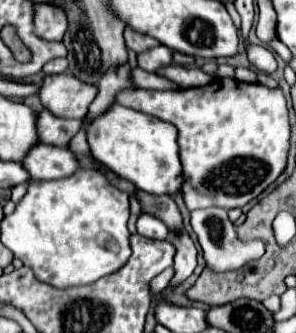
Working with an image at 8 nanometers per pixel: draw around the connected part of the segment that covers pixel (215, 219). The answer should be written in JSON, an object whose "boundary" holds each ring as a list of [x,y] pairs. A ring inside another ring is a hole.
{"boundary":[[[204,208],[204,210],[194,210],[190,224],[198,236],[198,242],[202,246],[206,264],[218,272],[222,270],[232,270],[240,268],[244,262],[260,258],[264,254],[264,242],[262,240],[252,240],[252,242],[238,242],[236,230],[232,222],[228,220],[228,214],[224,208]]]}

